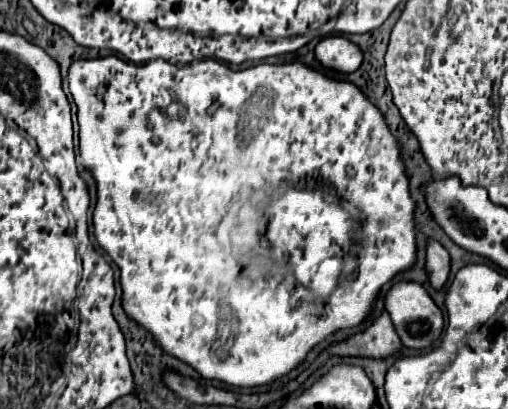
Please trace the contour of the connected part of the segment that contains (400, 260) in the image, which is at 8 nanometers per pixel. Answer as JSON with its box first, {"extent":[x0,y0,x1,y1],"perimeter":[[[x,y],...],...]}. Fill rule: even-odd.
{"extent":[69,56,415,388],"perimeter":[[[107,56],[95,60],[75,60],[69,68],[69,92],[73,94],[73,100],[77,104],[81,162],[83,168],[91,172],[97,184],[97,204],[93,210],[95,240],[121,270],[123,310],[131,320],[151,332],[153,340],[163,348],[163,352],[183,360],[205,380],[219,380],[235,388],[255,388],[283,378],[299,364],[303,364],[307,360],[307,354],[321,340],[336,331],[361,326],[371,316],[381,288],[391,282],[399,272],[415,268],[415,200],[409,190],[409,178],[401,156],[401,142],[391,134],[381,110],[355,84],[325,76],[323,72],[303,62],[263,62],[245,70],[229,70],[229,66],[215,60],[179,66],[163,60],[135,64],[125,62],[117,56]],[[255,190],[259,190],[259,198],[263,198],[263,190],[267,190],[271,206],[263,206],[263,214],[259,214],[259,210],[251,214],[251,226],[247,226],[247,234],[241,234],[241,242],[237,244],[237,232],[239,226],[245,226],[245,218],[235,218],[233,196],[249,196],[249,192],[253,194]],[[310,290],[315,294],[315,298],[319,298],[318,308],[313,302]]]}

